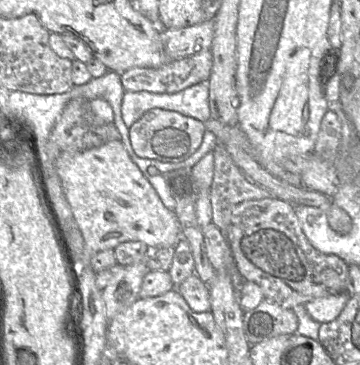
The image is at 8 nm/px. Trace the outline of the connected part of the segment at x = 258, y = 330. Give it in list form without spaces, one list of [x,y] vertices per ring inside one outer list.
[[[264,299],[256,308],[244,312],[243,330],[250,346],[279,335],[293,335],[298,327],[298,319],[293,309],[283,308],[279,304]]]

